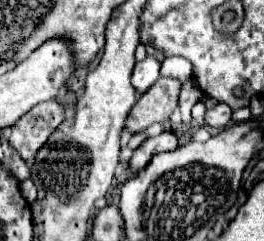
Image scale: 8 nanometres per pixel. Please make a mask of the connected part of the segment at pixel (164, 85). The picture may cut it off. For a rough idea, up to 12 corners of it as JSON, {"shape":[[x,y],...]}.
{"shape":[[159,78],[139,96],[125,132],[165,122],[179,102],[179,80]]}

